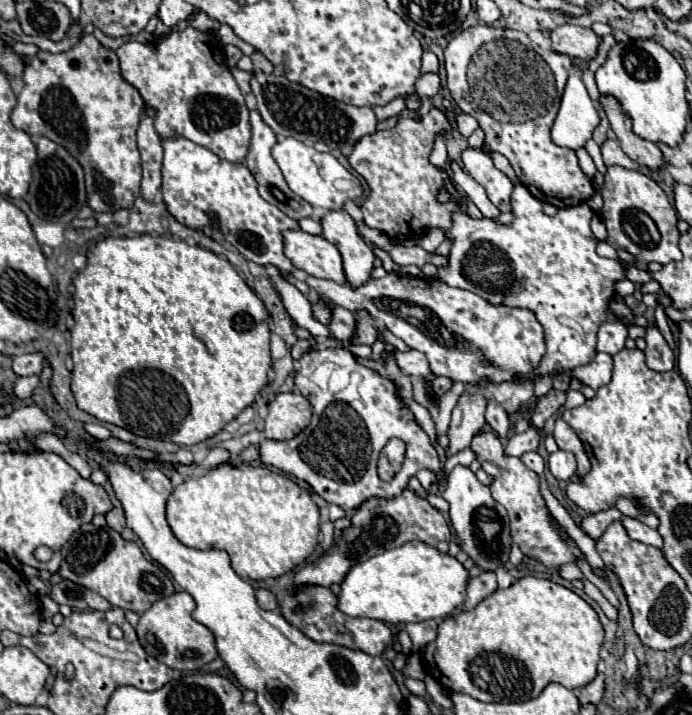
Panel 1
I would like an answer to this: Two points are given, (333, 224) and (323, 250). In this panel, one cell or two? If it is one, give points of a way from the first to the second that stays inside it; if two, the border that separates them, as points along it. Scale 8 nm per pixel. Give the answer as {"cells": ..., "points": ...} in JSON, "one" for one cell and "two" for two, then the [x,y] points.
{"cells":"two","points":[[323,236],[332,245],[335,245],[340,255],[342,255],[348,284]]}

